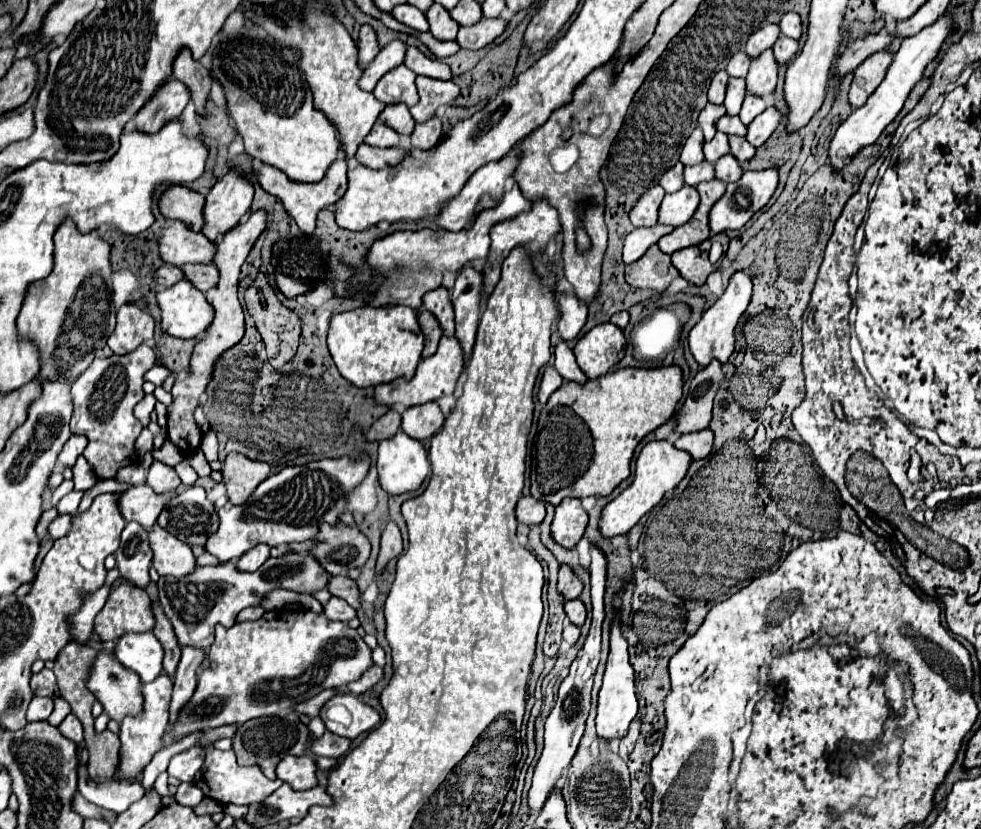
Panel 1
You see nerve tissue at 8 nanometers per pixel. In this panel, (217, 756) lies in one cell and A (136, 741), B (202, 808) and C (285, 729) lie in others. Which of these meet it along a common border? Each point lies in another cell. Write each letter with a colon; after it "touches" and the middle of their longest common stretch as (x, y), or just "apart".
A: apart
B: touches (214, 799)
C: touches (252, 765)

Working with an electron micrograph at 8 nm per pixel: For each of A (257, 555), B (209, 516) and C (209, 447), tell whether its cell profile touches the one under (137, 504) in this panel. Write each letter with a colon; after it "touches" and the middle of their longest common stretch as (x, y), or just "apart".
A: apart
B: touches (163, 507)
C: apart

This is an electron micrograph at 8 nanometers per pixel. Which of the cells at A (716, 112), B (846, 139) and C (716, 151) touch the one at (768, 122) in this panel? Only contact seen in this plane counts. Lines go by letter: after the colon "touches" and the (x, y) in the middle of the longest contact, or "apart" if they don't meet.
A: apart
B: apart
C: apart

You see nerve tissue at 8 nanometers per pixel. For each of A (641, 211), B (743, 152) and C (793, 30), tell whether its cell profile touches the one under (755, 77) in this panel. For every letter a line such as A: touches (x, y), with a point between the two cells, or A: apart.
A: apart
B: apart
C: apart

